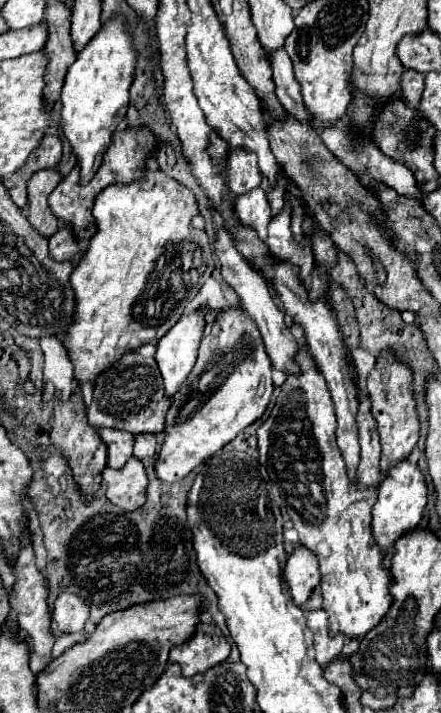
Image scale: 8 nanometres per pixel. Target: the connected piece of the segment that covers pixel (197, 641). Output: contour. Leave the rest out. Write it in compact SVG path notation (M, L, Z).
M200 623L194 637L186 643L174 647L170 651L170 663L178 663L182 667L184 677L192 677L196 673L208 671L218 663L224 663L230 655L230 643L218 631L216 625Z

